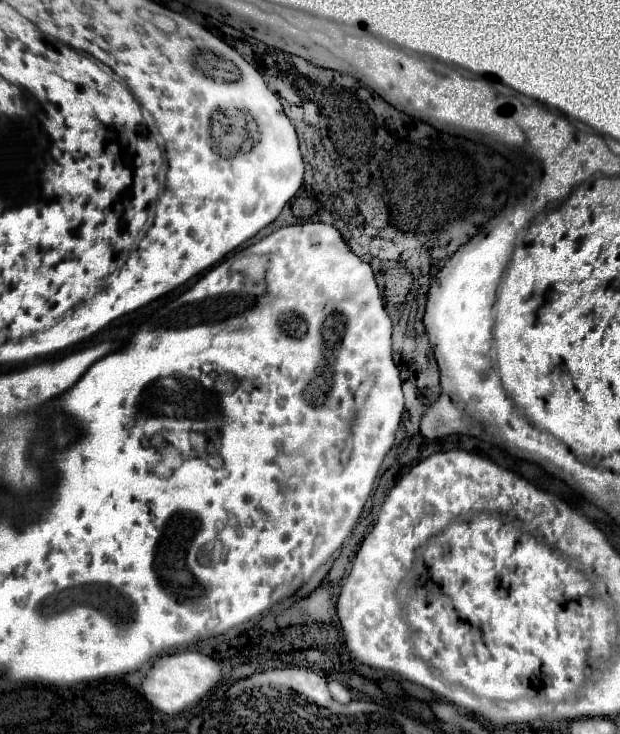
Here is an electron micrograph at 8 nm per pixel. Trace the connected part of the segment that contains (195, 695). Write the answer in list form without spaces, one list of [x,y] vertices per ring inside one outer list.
[[[176,651],[172,655],[164,655],[156,659],[142,681],[142,693],[146,701],[168,715],[176,715],[196,701],[200,701],[216,683],[220,681],[220,667],[208,655],[196,651]]]

